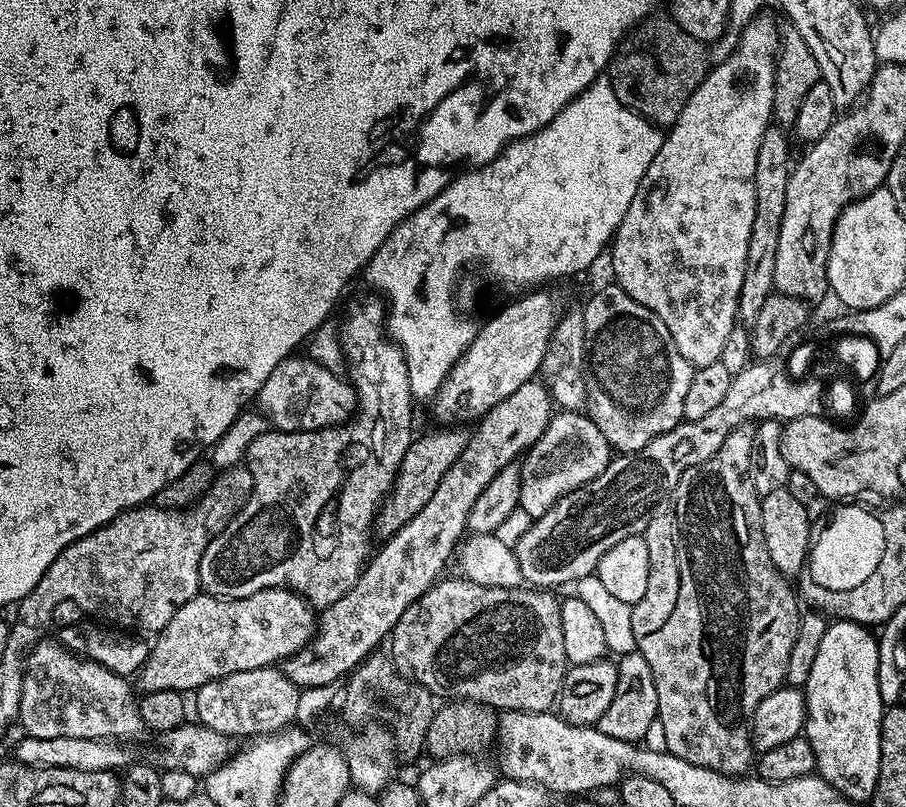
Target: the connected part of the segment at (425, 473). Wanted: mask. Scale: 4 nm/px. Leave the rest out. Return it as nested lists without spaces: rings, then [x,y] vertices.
[[[440,426],[437,429],[437,432],[428,432],[425,436],[417,435],[406,450],[406,458],[402,460],[392,490],[376,513],[374,532],[377,537],[387,538],[402,530],[402,526],[406,526],[406,522],[410,522],[410,518],[414,518],[414,514],[418,514],[418,510],[422,510],[422,506],[430,502],[430,497],[433,496],[434,490],[438,490],[442,478],[446,478],[446,470],[450,470],[450,466],[458,462],[458,454],[466,450],[470,435],[467,427]]]

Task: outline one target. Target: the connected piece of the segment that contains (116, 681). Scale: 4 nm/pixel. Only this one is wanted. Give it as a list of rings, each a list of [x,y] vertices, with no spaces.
[[[45,638],[36,645],[36,648],[28,656],[28,661],[24,663],[24,677],[22,678],[22,702],[20,703],[20,719],[19,727],[24,727],[23,730],[27,735],[34,738],[94,738],[95,740],[111,739],[117,742],[132,742],[135,736],[145,735],[146,729],[142,718],[140,717],[140,706],[137,697],[132,697],[132,688],[128,685],[129,681],[117,673],[112,673],[106,666],[99,665],[96,661],[84,659],[76,655],[70,649],[65,648],[63,644],[55,639]]]

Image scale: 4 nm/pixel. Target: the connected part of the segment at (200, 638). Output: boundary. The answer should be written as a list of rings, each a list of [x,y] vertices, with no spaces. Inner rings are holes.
[[[267,588],[258,590],[258,594],[253,596],[233,600],[227,600],[225,596],[198,594],[186,602],[186,606],[182,606],[151,641],[148,657],[138,672],[139,691],[174,690],[181,694],[192,694],[196,689],[206,686],[206,682],[226,678],[226,674],[279,665],[312,642],[317,623],[318,616],[312,605],[290,588]]]

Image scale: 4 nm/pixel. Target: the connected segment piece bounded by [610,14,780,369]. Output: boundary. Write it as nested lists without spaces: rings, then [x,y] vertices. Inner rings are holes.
[[[767,14],[756,17],[740,34],[740,41],[727,58],[709,67],[708,77],[690,94],[686,106],[682,106],[682,114],[678,114],[676,123],[667,129],[662,150],[654,154],[654,162],[650,162],[650,170],[640,183],[640,192],[634,194],[634,202],[630,202],[630,210],[626,210],[626,218],[616,228],[612,237],[610,256],[612,252],[612,272],[615,283],[619,284],[630,298],[634,298],[642,306],[646,306],[662,322],[666,322],[666,330],[670,330],[670,338],[674,338],[674,346],[678,346],[678,354],[690,362],[693,369],[720,363],[722,346],[726,346],[726,338],[730,338],[730,330],[738,327],[740,310],[740,291],[742,290],[742,274],[746,274],[746,246],[750,246],[750,226],[754,226],[754,165],[758,162],[758,146],[762,142],[762,134],[773,123],[773,108],[775,98],[775,64],[780,46],[778,24],[775,24]]]

